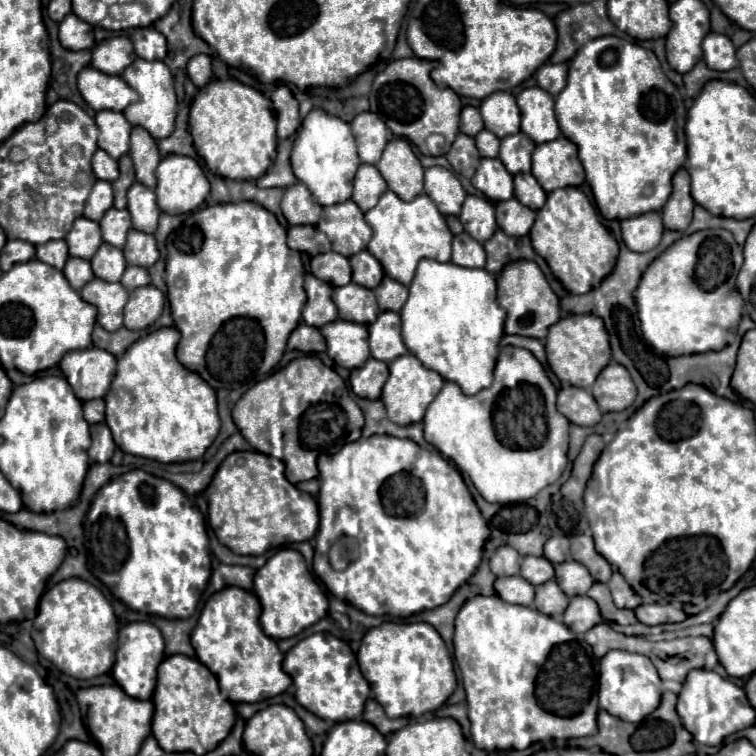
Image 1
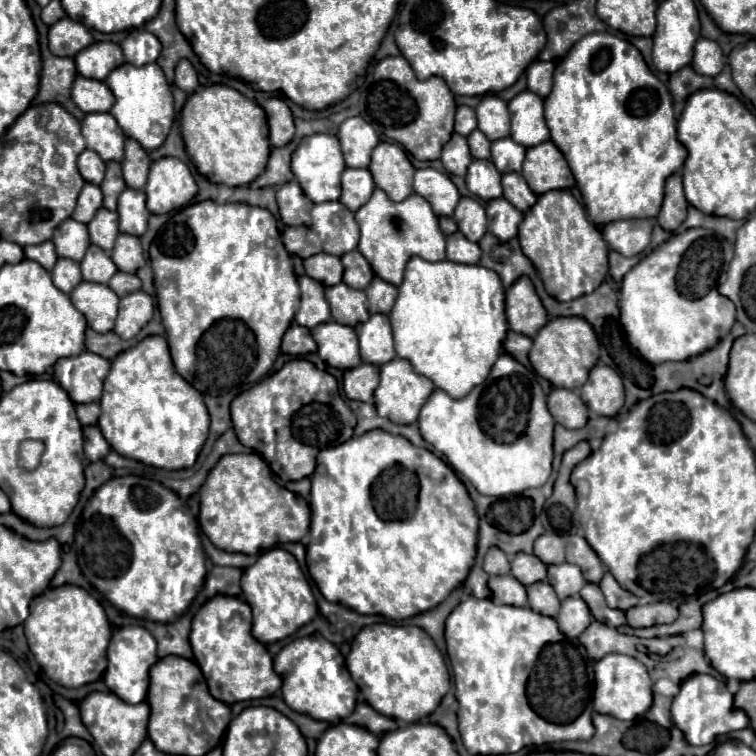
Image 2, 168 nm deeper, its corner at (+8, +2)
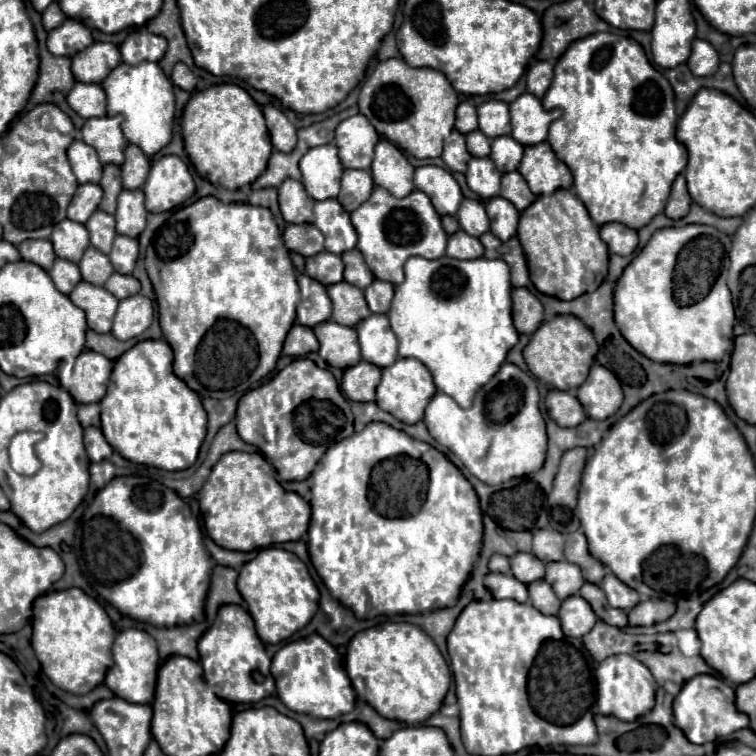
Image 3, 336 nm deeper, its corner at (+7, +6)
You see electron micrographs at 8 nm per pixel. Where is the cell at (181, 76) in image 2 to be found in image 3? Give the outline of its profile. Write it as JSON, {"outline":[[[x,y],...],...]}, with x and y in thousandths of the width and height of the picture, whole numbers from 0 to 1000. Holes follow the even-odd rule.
{"outline":[[[231,85],[231,90],[229,90],[229,95],[226,95],[226,106],[229,106],[229,111],[231,114],[237,114],[239,119],[247,119],[247,122],[255,122],[258,119],[258,101],[255,101],[255,95],[245,87],[245,85]]]}

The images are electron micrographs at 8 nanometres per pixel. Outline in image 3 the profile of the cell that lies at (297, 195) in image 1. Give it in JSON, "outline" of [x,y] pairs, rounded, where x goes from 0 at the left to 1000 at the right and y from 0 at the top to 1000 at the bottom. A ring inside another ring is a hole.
{"outline":[[[380,235],[369,246],[369,272],[374,291],[382,296],[403,296],[414,294],[414,262],[403,254],[396,238]]]}

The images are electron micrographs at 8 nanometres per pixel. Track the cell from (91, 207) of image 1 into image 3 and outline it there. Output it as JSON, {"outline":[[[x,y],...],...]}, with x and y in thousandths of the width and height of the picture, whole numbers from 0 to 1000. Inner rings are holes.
{"outline":[[[107,243],[89,275],[89,288],[104,296],[112,296],[115,288],[131,275],[136,251],[128,243]]]}

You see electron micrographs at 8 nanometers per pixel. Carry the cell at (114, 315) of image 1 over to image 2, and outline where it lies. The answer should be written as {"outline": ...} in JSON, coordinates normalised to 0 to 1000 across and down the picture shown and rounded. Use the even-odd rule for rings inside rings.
{"outline":[[[111,370],[93,386],[93,394],[98,405],[114,418],[119,434],[130,439],[146,439],[151,434],[159,394],[146,378]]]}

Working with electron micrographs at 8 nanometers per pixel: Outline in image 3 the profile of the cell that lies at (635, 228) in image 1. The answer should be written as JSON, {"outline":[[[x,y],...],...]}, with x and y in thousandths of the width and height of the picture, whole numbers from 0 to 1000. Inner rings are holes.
{"outline":[[[816,294],[795,299],[795,317],[806,325],[808,336],[819,339],[835,339],[843,328],[843,307]]]}

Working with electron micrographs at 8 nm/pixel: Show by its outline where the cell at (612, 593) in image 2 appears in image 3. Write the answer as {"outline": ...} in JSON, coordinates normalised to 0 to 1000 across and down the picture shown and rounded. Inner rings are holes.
{"outline":[[[803,759],[795,770],[795,780],[800,783],[803,788],[803,796],[811,802],[811,804],[819,804],[819,807],[835,807],[840,799],[845,799],[848,788],[832,778],[829,772],[824,772],[813,759]]]}

